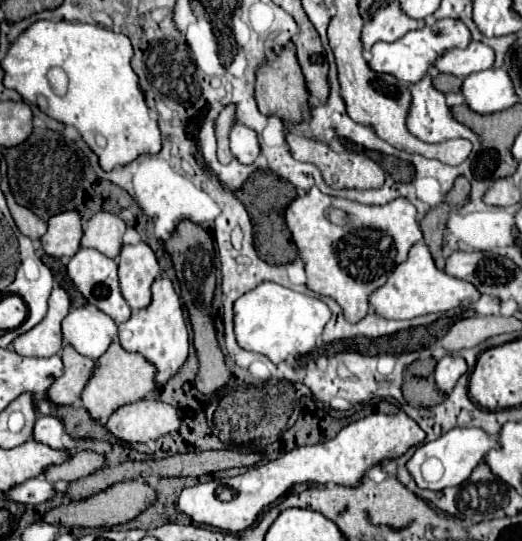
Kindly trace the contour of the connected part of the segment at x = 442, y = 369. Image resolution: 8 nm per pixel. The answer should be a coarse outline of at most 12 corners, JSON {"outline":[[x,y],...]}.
{"outline":[[445,355],[435,367],[435,383],[451,393],[467,371],[463,357]]}

